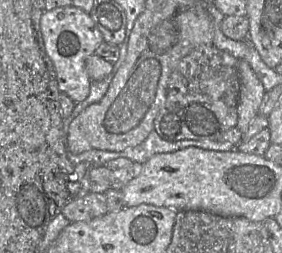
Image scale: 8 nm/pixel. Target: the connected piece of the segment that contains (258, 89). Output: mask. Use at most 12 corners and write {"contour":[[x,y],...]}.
{"contour":[[246,60],[238,61],[238,128],[248,131],[266,90]]}

